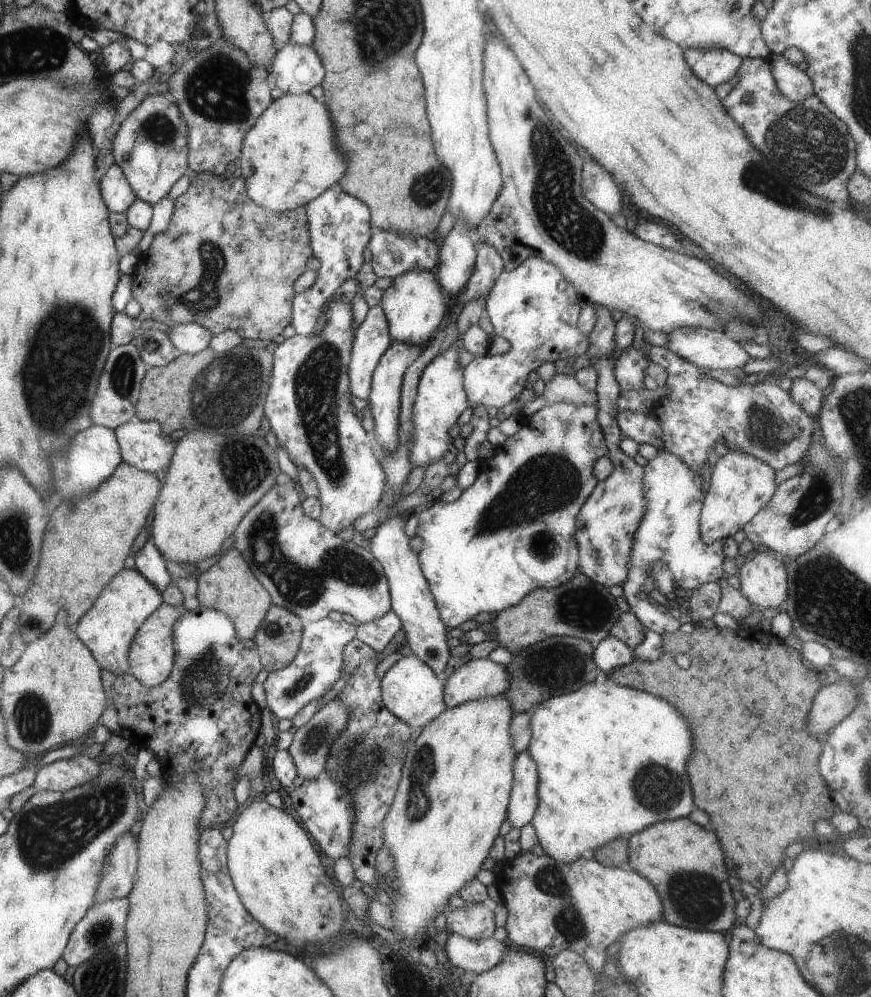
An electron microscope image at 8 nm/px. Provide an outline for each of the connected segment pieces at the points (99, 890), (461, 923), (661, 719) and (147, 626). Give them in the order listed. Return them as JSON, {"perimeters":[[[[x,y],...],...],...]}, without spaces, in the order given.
{"perimeters":[[[[127,832],[118,836],[101,865],[101,876],[94,892],[94,903],[127,897],[138,865],[138,846]]],[[[487,902],[469,903],[464,907],[449,910],[446,915],[446,930],[468,939],[486,939],[492,936],[493,906]]],[[[598,673],[595,680],[584,684],[580,689],[534,704],[529,711],[531,711],[531,734],[527,750],[535,761],[538,774],[538,803],[530,823],[533,825],[542,852],[553,860],[562,863],[575,862],[581,856],[589,856],[591,852],[607,841],[617,837],[629,838],[632,834],[651,826],[653,823],[681,818],[693,810],[691,788],[689,788],[689,780],[685,774],[685,764],[687,764],[687,758],[691,754],[691,732],[689,732],[687,722],[683,722],[681,714],[671,704],[661,700],[661,697],[631,687],[619,686],[607,675]]],[[[161,603],[135,631],[128,650],[128,674],[138,687],[149,689],[167,678],[173,662],[172,628],[180,612],[168,604]]]]}

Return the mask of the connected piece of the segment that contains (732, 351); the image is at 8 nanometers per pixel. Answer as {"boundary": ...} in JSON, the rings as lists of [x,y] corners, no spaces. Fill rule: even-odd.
{"boundary":[[[681,327],[666,334],[664,347],[701,369],[741,369],[752,358],[723,330]]]}

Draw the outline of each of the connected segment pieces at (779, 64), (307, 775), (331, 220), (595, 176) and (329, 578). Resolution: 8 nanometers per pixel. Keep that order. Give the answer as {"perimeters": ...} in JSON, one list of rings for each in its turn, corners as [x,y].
{"perimeters":[[[[772,53],[768,58],[777,88],[789,100],[800,101],[814,94],[811,79],[797,65],[789,63],[781,53]]],[[[334,697],[318,708],[305,724],[296,728],[287,750],[295,765],[296,774],[304,781],[315,778],[324,770],[332,740],[346,727],[347,717],[344,702]]],[[[325,189],[307,204],[306,226],[308,228],[309,246],[312,256],[319,260],[316,279],[303,293],[294,294],[291,305],[290,324],[297,335],[311,335],[320,327],[320,315],[326,301],[338,292],[347,279],[353,279],[363,264],[363,249],[373,233],[370,228],[370,210],[358,198],[343,191]]],[[[583,160],[581,178],[580,185],[585,200],[609,216],[620,213],[621,192],[607,170],[603,170],[593,160]]],[[[280,471],[271,488],[243,515],[231,536],[232,547],[242,554],[249,570],[269,593],[272,604],[290,610],[303,624],[321,620],[331,610],[350,614],[360,623],[369,622],[386,613],[390,609],[390,594],[380,562],[375,560],[365,544],[343,541],[317,519],[309,518],[301,512],[302,498],[303,495],[294,489],[294,482],[289,475]]]]}

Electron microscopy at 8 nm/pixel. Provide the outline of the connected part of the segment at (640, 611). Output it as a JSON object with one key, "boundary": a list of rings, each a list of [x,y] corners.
{"boundary":[[[659,450],[643,466],[642,495],[644,513],[634,534],[632,549],[628,558],[628,573],[621,585],[630,611],[639,622],[658,635],[678,630],[679,622],[673,616],[657,614],[657,604],[643,592],[643,580],[649,576],[653,564],[673,566],[673,582],[681,590],[693,590],[703,583],[717,581],[723,572],[723,540],[705,544],[699,536],[699,515],[703,492],[699,474],[685,466],[674,454]]]}

